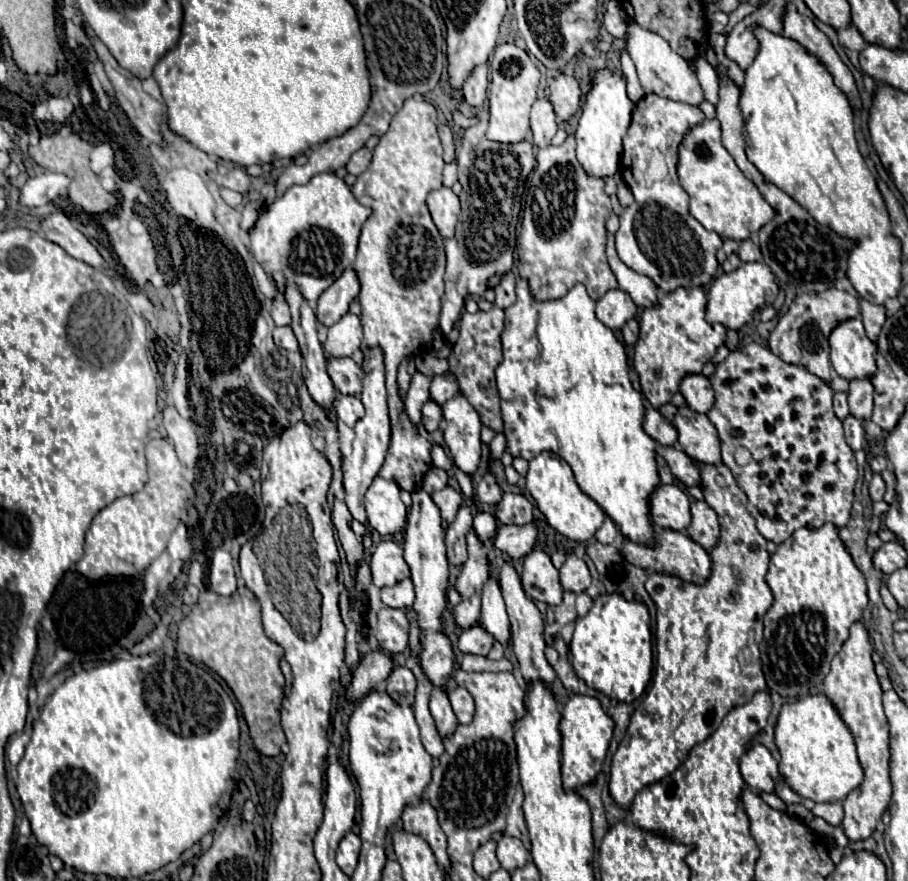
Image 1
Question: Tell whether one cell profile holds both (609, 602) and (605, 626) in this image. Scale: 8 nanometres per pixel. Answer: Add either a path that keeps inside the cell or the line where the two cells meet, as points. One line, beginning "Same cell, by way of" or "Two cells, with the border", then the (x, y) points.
Same cell, by way of (607, 615)

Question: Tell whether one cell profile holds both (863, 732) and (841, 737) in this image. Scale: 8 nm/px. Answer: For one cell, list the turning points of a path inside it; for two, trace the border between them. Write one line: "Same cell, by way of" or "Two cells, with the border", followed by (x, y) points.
Two cells, with the border (830, 700), (834, 707), (838, 709), (840, 717), (848, 725), (848, 729), (850, 729), (854, 736), (858, 759), (862, 769), (864, 769), (864, 773)

